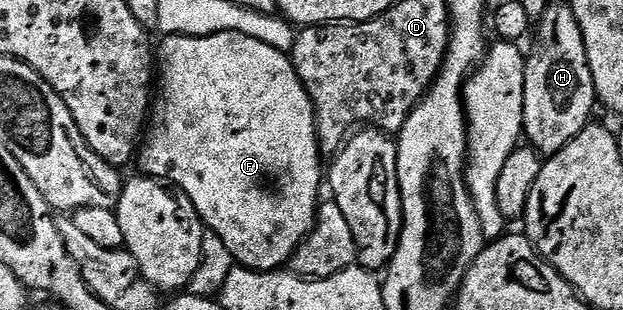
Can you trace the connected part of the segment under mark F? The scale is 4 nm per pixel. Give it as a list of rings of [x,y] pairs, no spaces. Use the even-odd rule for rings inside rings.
[[[238,30],[205,36],[170,34],[160,40],[161,47],[158,45],[155,50],[155,94],[161,99],[152,103],[147,133],[139,146],[140,173],[164,180],[183,191],[191,204],[195,204],[201,221],[212,233],[219,235],[223,244],[227,244],[227,252],[231,252],[236,265],[262,272],[280,271],[292,258],[302,240],[312,232],[313,224],[317,220],[319,199],[322,197],[321,186],[323,190],[323,155],[317,142],[317,111],[313,109],[313,101],[309,99],[307,88],[303,88],[295,72],[292,57],[286,51],[271,48],[271,44],[263,44],[263,40],[255,40],[255,36],[243,36],[243,32]]]

